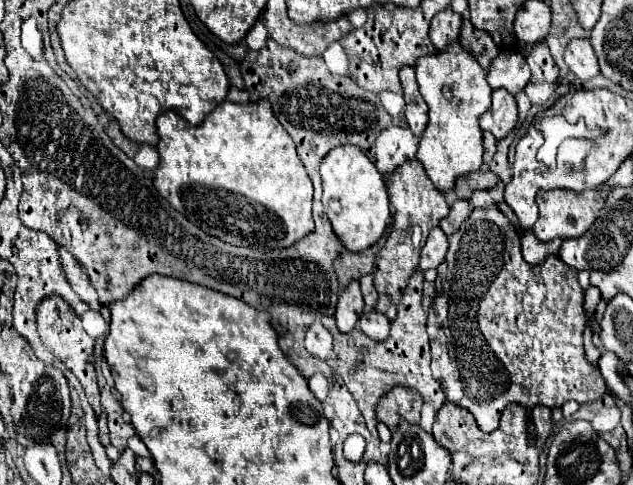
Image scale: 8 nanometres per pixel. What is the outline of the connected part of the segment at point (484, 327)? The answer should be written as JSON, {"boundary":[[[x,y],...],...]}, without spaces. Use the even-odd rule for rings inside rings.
{"boundary":[[[485,205],[479,209],[473,209],[471,217],[467,221],[463,221],[463,225],[459,227],[457,233],[453,233],[449,237],[449,251],[445,261],[437,267],[437,299],[433,303],[433,307],[429,309],[429,317],[427,317],[427,333],[431,339],[431,371],[433,377],[441,383],[447,401],[457,403],[461,407],[465,407],[467,411],[471,411],[477,419],[479,429],[483,429],[485,433],[491,433],[497,429],[499,425],[499,417],[503,413],[503,409],[511,403],[521,403],[527,407],[533,405],[545,405],[545,407],[561,407],[565,401],[575,399],[579,405],[589,403],[599,399],[605,393],[605,381],[599,373],[597,365],[591,365],[585,357],[585,349],[583,349],[583,329],[585,329],[585,315],[583,315],[583,289],[577,283],[577,269],[571,269],[571,265],[567,265],[565,261],[559,261],[559,255],[549,255],[545,259],[545,263],[541,265],[527,265],[521,257],[521,245],[519,245],[519,235],[515,231],[515,227],[509,223],[509,219],[497,209],[497,205]],[[463,287],[487,287],[485,293],[469,293]]]}

